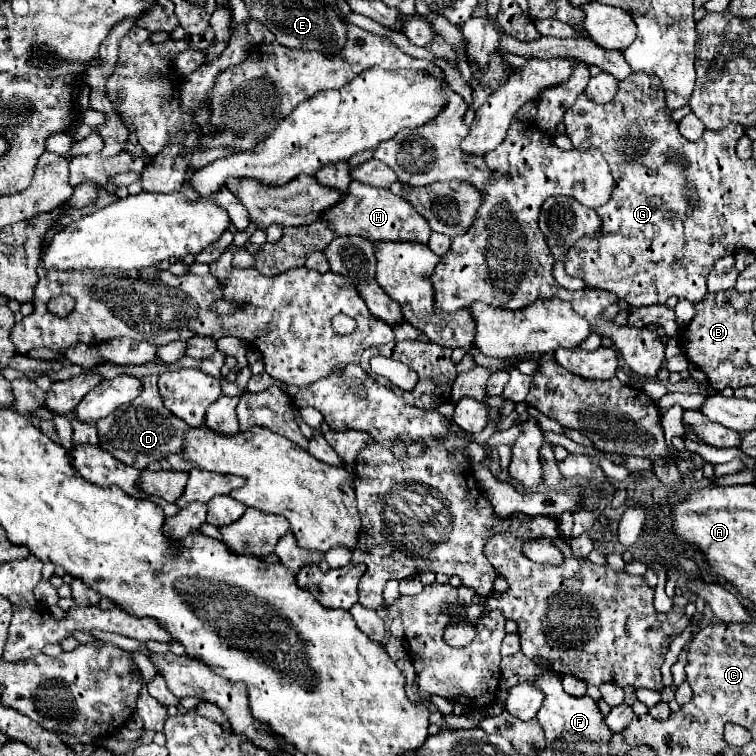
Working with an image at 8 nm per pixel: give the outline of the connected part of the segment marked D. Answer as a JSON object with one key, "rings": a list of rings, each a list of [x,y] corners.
{"rings":[[[157,374],[145,376],[143,384],[149,384],[149,386],[143,386],[143,390],[149,390],[149,392],[143,392],[139,398],[133,400],[133,404],[125,404],[123,408],[115,410],[111,416],[99,420],[97,424],[97,432],[101,440],[99,446],[105,448],[109,454],[113,454],[123,464],[139,468],[139,470],[147,468],[155,460],[161,462],[171,452],[181,454],[183,432],[189,428],[183,420],[173,416],[163,406],[161,396],[157,392]]]}

